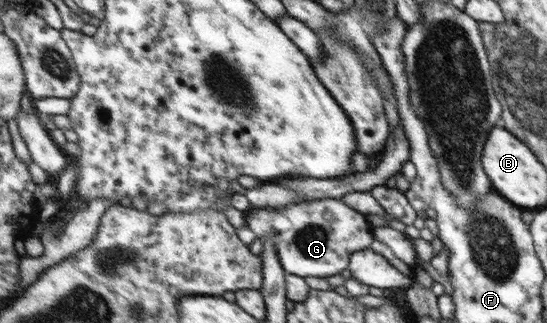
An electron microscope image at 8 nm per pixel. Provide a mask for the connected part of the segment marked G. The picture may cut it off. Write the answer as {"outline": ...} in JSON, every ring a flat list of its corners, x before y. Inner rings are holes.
{"outline":[[332,198,286,204,279,208,254,207,244,213,248,226,260,237,272,239,281,267,300,277,330,277,350,268,351,255,370,248,370,223,362,213]]}

